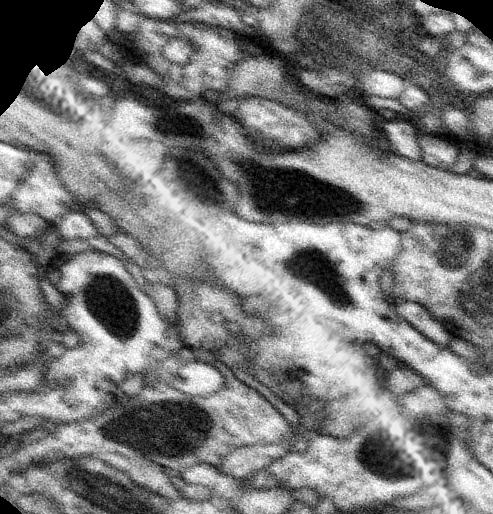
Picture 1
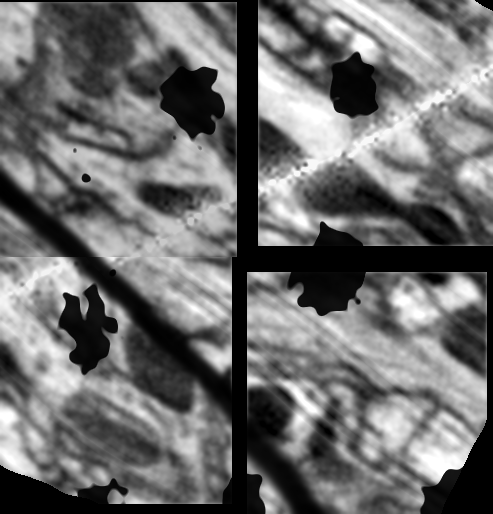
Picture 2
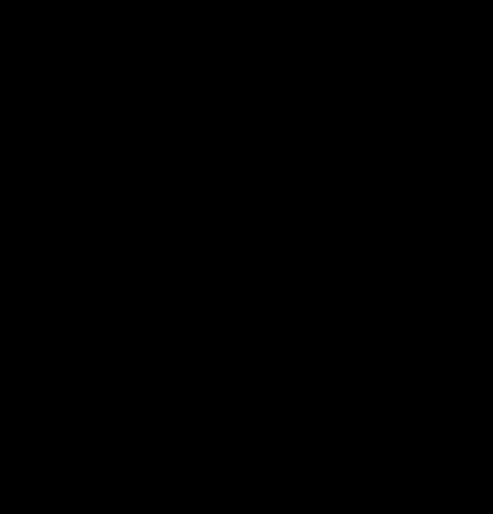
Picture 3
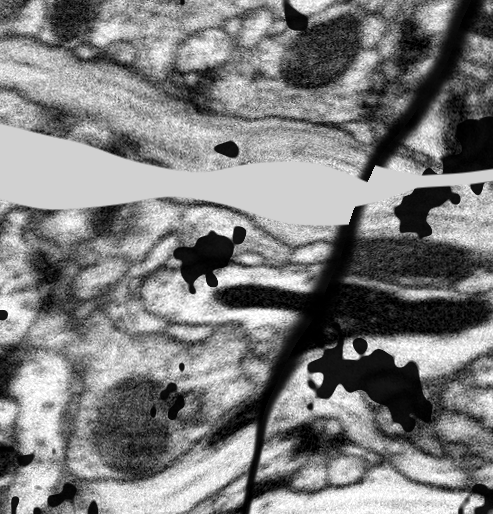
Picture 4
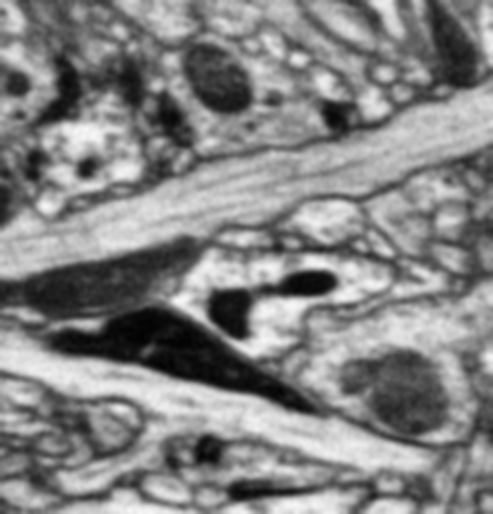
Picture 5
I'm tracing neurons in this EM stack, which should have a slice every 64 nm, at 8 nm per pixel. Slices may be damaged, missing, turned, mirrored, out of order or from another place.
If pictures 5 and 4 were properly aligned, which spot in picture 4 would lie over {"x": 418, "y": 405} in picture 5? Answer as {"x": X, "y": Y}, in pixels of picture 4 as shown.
{"x": 126, "y": 440}

